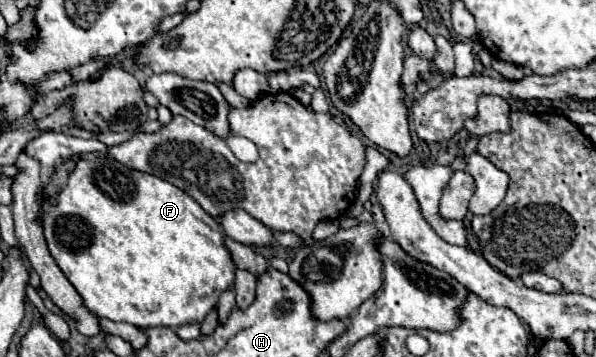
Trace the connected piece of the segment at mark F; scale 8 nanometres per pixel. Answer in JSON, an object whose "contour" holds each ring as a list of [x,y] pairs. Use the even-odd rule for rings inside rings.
{"contour":[[[88,156],[76,158],[76,166],[74,166],[74,170],[70,170],[66,186],[54,198],[44,200],[44,204],[42,204],[42,226],[44,226],[44,238],[48,240],[50,254],[56,260],[58,268],[64,272],[64,276],[70,280],[70,284],[76,288],[76,292],[82,296],[84,306],[94,316],[100,316],[100,318],[108,318],[114,322],[128,322],[128,324],[134,324],[140,328],[154,328],[154,326],[176,328],[176,326],[190,324],[190,322],[202,322],[204,316],[208,314],[208,310],[218,304],[220,292],[234,284],[234,262],[230,258],[230,252],[222,244],[222,232],[218,232],[218,222],[212,216],[208,216],[200,208],[200,204],[196,200],[192,200],[186,192],[182,192],[180,188],[176,188],[170,182],[160,180],[152,174],[130,170],[110,156],[102,156],[102,158],[94,158],[94,160]]]}

